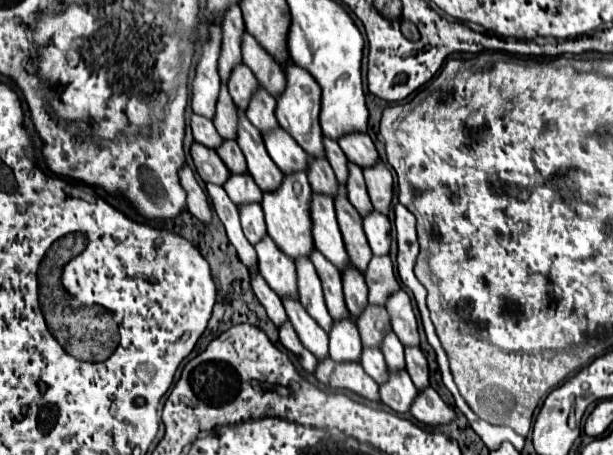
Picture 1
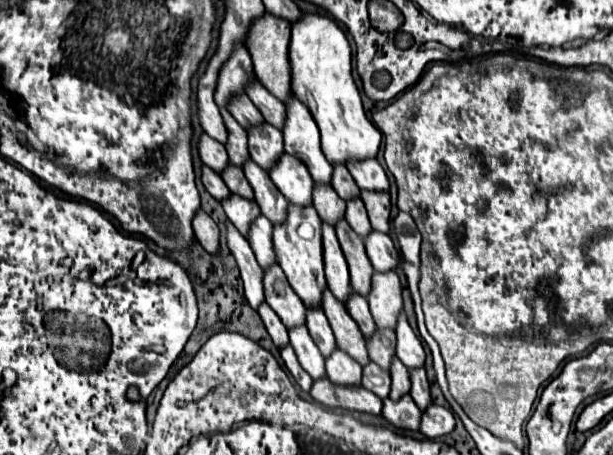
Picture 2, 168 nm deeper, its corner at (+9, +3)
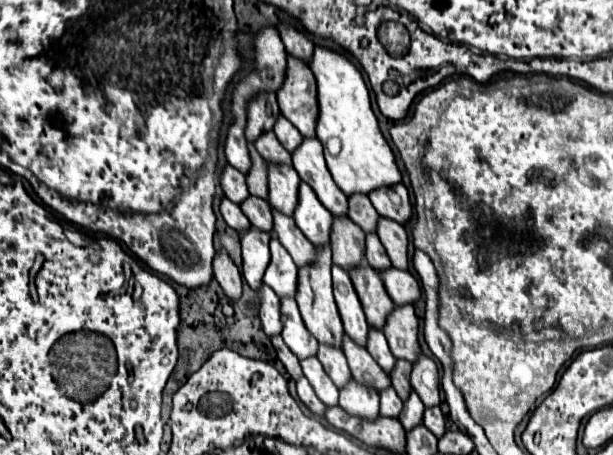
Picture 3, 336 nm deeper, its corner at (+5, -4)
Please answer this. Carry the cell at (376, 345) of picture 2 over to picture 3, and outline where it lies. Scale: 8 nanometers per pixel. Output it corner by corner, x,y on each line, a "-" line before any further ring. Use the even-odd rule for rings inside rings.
396,360
396,366
392,368
392,372
388,374
392,380
392,388
396,390
396,394
406,400
410,394
410,370
412,364
406,360

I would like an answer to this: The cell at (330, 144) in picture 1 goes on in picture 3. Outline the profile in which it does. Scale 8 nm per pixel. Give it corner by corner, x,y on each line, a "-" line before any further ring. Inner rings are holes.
352,194
352,198
348,200
348,218
356,222
364,232
374,232
378,212
374,210
366,194

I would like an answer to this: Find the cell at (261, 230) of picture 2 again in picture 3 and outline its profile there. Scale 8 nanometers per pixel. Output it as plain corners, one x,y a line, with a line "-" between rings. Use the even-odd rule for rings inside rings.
278,238
270,240
270,252
272,252
272,260
266,268
264,282
278,296
294,296
296,294
296,274
298,274
294,260
290,258
290,254
286,254
286,248
278,242

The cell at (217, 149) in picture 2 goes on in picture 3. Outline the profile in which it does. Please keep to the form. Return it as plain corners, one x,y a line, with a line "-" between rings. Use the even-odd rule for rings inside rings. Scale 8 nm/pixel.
226,164
220,172
220,186
224,190
224,196
236,204
240,204
244,198
250,196
244,174
240,170
234,170
234,166
230,166
230,164

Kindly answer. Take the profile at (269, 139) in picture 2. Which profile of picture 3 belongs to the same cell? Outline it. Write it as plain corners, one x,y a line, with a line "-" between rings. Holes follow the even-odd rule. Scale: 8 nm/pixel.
272,164
268,166
268,202
282,214
290,214
298,202
298,172
290,164

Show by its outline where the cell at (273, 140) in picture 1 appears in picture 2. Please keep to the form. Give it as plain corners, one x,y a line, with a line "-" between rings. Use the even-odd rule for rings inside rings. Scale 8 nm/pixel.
286,155
278,161
278,167
270,171
270,179
278,187
278,191
288,199
288,203
298,207
312,205
312,189
314,181
306,171
306,165
292,155

